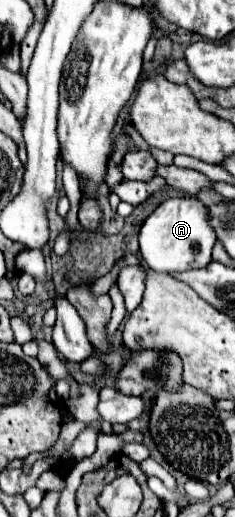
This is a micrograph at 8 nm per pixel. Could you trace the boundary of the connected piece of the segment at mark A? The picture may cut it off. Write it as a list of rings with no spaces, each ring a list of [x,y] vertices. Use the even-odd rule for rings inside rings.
[[[168,198],[164,200],[142,224],[140,234],[140,254],[142,260],[156,272],[176,274],[194,268],[204,268],[212,262],[210,252],[216,242],[214,230],[206,222],[206,206],[198,202],[198,198]]]

